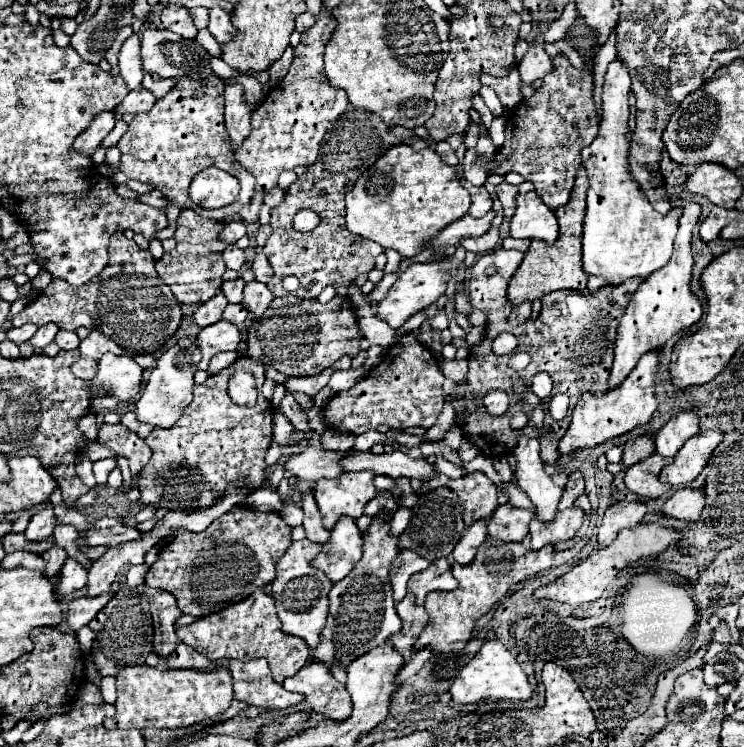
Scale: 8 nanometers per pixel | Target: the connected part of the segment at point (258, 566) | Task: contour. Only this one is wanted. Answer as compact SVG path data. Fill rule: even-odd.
M236 505L212 521L206 531L180 531L170 543L166 543L160 549L158 561L148 569L146 585L172 593L182 613L194 617L216 613L274 579L274 565L292 543L290 531L292 527L284 523L280 513L264 513Z

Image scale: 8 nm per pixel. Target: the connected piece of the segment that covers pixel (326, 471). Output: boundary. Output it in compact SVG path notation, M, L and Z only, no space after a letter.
M310 445L302 453L292 455L286 463L284 469L290 471L296 479L316 483L322 477L338 477L342 469L338 469L338 461L344 453L338 451L326 451L320 445Z

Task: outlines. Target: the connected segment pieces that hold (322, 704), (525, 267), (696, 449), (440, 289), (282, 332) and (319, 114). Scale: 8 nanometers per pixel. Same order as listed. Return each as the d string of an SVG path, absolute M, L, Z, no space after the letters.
M310 661L282 685L288 691L304 693L312 711L322 713L326 719L344 721L350 717L350 693L342 683L334 679L332 671L324 663Z
M584 167L578 169L576 183L570 195L570 201L556 209L556 217L560 221L560 237L554 245L548 245L544 241L531 240L530 249L524 253L524 261L520 263L520 269L510 279L508 285L508 299L516 307L524 301L542 299L546 293L558 291L558 289L586 289L586 273L582 271L582 227L584 227L584 205L586 205L586 189L588 189L588 175L584 173Z
M700 431L696 435L692 435L676 453L674 461L670 465L666 465L660 471L660 481L680 487L686 485L690 481L694 481L702 467L706 465L708 457L712 455L712 451L716 449L716 445L722 441L722 431Z
M458 246L455 253L448 256L448 259L444 261L444 265L438 265L438 263L412 263L402 275L400 279L388 289L386 297L382 301L378 301L378 319L388 323L392 329L398 329L410 315L426 309L430 303L434 303L444 291L446 291L446 283L448 283L448 271L453 267L458 266L465 259L466 250Z
M288 295L288 297L278 297L270 303L270 307L266 309L266 313L262 317L258 317L252 327L248 329L248 349L246 355L272 365L274 369L278 369L282 375L318 375L320 371L324 371L326 367L334 365L342 355L358 355L360 351L360 337L362 331L358 327L358 319L356 319L356 311L350 303L348 297L334 297L330 303L318 303L316 299L300 299L296 295Z
M328 9L320 11L318 21L302 33L302 41L294 47L292 65L278 87L274 87L260 105L252 111L252 131L242 145L234 149L236 161L256 177L256 193L252 205L242 209L240 221L258 223L258 213L262 199L268 191L278 185L278 175L282 171L292 171L296 167L312 167L316 163L320 143L334 121L348 111L350 101L344 89L336 89L328 83L324 75L324 45L336 29L336 19Z

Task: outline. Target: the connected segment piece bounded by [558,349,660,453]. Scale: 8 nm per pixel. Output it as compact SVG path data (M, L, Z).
M656 349L656 353L644 353L644 357L640 357L638 365L632 369L630 377L626 377L618 387L608 389L602 395L594 395L590 391L582 393L572 411L570 427L566 435L560 439L558 451L570 453L576 449L594 447L616 435L624 435L638 425L648 423L658 407L656 397L654 397L654 379L658 373L658 363L660 363L660 349Z

